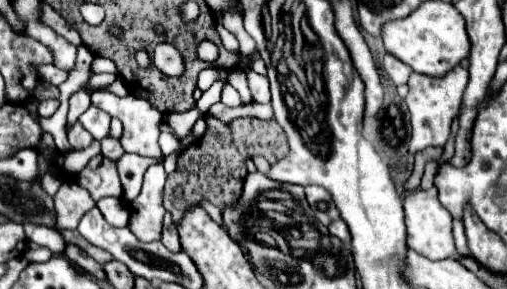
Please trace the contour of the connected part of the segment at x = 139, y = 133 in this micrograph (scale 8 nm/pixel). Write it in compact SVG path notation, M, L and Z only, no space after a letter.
M93 92L91 94L91 104L105 110L109 116L113 118L119 118L123 124L123 133L119 139L121 146L125 153L139 154L139 156L149 156L149 158L157 158L157 160L163 160L163 152L159 148L159 126L161 126L161 120L163 120L163 114L153 108L147 100L139 98L137 96L125 96L125 98L119 98L111 92Z

